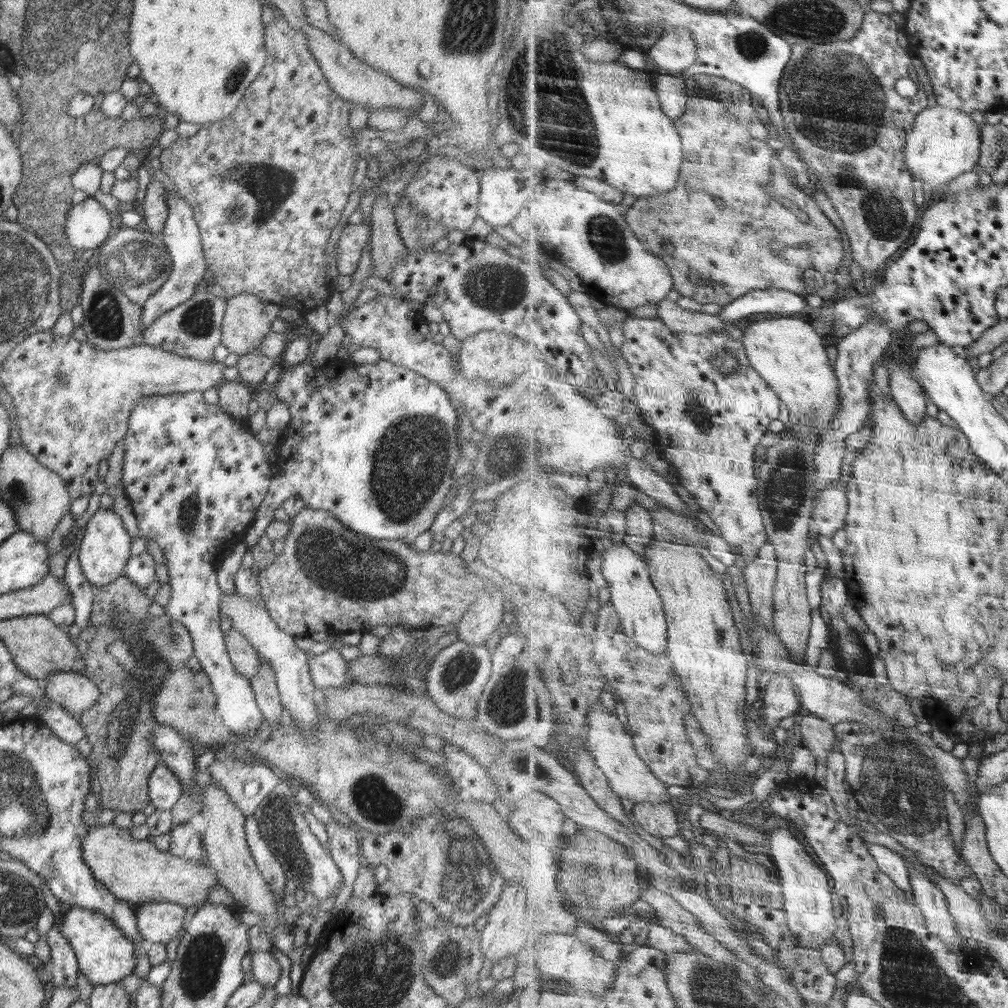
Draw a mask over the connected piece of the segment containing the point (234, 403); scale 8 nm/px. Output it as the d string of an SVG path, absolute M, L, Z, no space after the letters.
M239 380L223 381L218 385L220 405L224 412L241 420L248 415L248 403L255 397L253 387Z

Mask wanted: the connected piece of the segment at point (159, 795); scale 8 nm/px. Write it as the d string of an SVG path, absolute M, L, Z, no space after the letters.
M162 762L154 767L149 776L148 788L155 810L171 810L183 791L179 778Z

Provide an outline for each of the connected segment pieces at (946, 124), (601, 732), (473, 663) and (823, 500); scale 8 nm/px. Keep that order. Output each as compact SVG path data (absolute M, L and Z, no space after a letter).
M937 105L919 115L906 144L907 163L919 183L926 182L934 189L947 187L964 172L975 171L983 152L983 130L974 116Z
M602 702L591 712L588 746L596 757L597 763L611 780L614 790L623 798L630 798L636 803L668 803L672 796L668 793L669 784L662 782L637 751L633 734L624 726L622 718L612 713Z
M458 639L438 651L424 677L426 691L438 709L462 720L476 721L476 704L490 675L491 653L486 646Z
M837 485L817 491L815 498L815 524L821 534L834 537L847 526L847 516L851 504L847 492Z

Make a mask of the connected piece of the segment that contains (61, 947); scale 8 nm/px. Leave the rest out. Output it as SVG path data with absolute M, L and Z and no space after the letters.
M56 920L45 939L51 950L53 984L56 987L76 987L79 964L74 949L64 938Z

